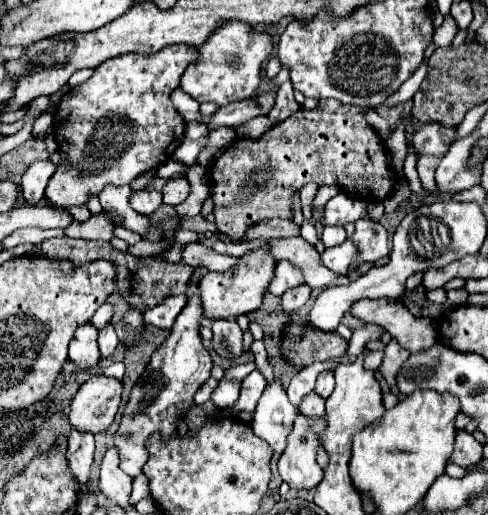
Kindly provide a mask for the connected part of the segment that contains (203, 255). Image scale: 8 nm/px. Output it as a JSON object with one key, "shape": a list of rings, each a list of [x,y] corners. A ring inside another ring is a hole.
{"shape":[[[190,243],[184,249],[182,261],[190,267],[204,267],[206,271],[228,271],[232,267],[238,265],[238,257],[230,257],[230,255],[218,255],[214,253],[210,247],[206,247],[204,243]]]}

